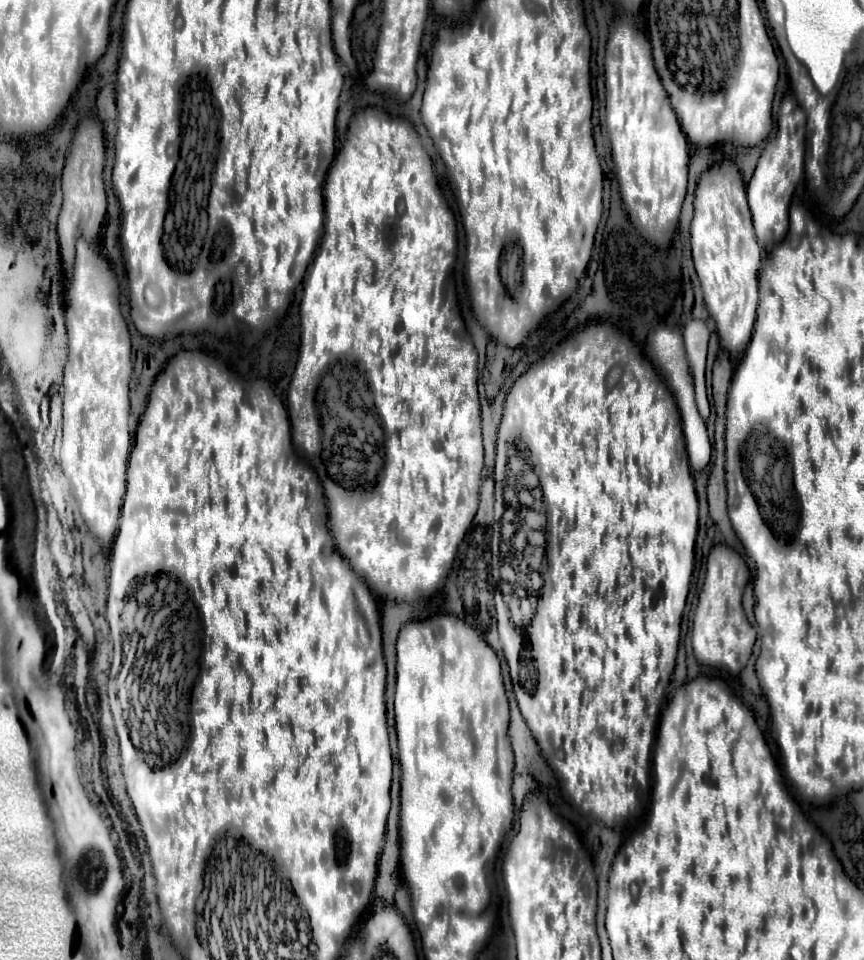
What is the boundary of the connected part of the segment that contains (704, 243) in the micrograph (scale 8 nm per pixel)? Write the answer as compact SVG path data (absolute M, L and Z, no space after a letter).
M733 160L713 164L701 174L695 190L695 216L691 222L691 248L705 304L717 324L721 346L735 356L745 352L757 310L757 270L761 248L747 206L745 182Z

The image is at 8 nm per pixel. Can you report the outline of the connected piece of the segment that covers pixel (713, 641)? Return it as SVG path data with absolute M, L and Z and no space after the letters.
M727 544L713 546L707 556L707 574L699 592L699 604L695 610L691 632L693 654L701 664L723 666L733 674L741 672L741 668L747 664L751 648L755 644L755 630L747 622L741 606L747 584L751 584L751 572L743 556Z

